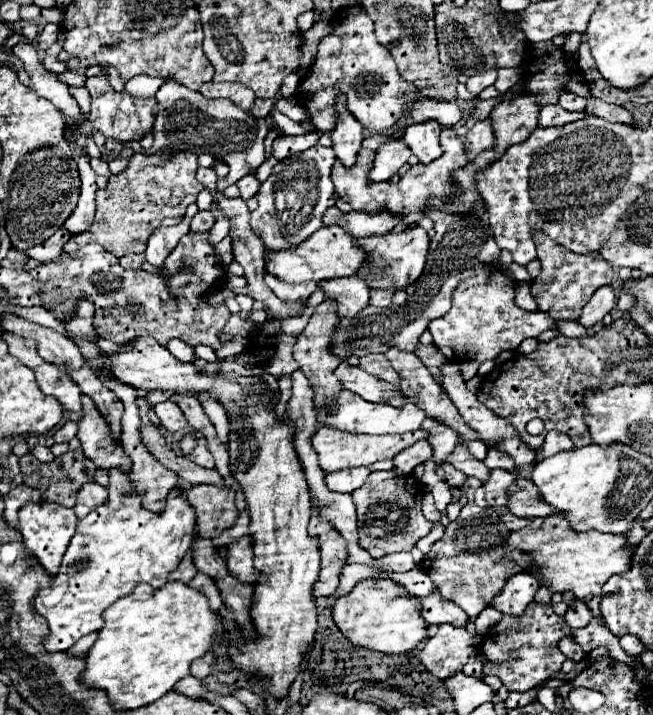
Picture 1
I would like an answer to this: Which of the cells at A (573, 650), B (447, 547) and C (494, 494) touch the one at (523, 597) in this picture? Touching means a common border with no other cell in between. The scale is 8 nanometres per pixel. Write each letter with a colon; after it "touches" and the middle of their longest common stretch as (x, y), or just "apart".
A: apart
B: touches (506, 583)
C: apart

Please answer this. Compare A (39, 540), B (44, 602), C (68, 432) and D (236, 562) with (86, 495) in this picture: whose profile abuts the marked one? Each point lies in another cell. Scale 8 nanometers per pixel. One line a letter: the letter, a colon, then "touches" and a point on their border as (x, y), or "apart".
A: touches (75, 514)
B: touches (100, 505)
C: apart
D: apart

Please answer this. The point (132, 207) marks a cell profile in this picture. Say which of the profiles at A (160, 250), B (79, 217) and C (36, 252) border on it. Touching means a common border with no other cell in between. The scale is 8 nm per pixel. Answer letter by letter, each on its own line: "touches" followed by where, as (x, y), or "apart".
A: touches (157, 228)
B: touches (94, 216)
C: touches (64, 243)

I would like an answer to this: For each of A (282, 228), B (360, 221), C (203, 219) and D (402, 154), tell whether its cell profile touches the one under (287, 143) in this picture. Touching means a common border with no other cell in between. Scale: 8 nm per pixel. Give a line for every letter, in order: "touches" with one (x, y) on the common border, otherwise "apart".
A: touches (297, 152)
B: apart
C: apart
D: apart

